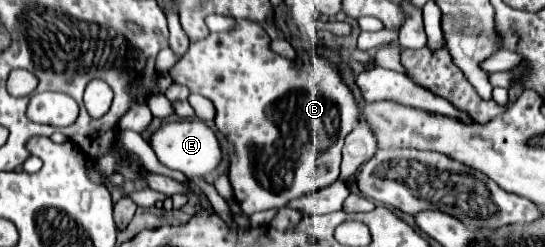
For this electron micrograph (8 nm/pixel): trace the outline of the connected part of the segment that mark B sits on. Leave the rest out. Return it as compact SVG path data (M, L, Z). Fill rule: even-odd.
M240 19L230 33L210 33L200 41L192 41L186 55L170 69L170 77L186 85L190 93L212 99L216 107L216 127L234 147L234 161L228 177L236 201L246 215L284 207L288 201L322 189L338 179L344 139L356 127L360 107L350 87L342 81L342 73L334 61L320 57L314 59L312 65L306 65L298 59L276 55L270 51L266 31L254 21Z

